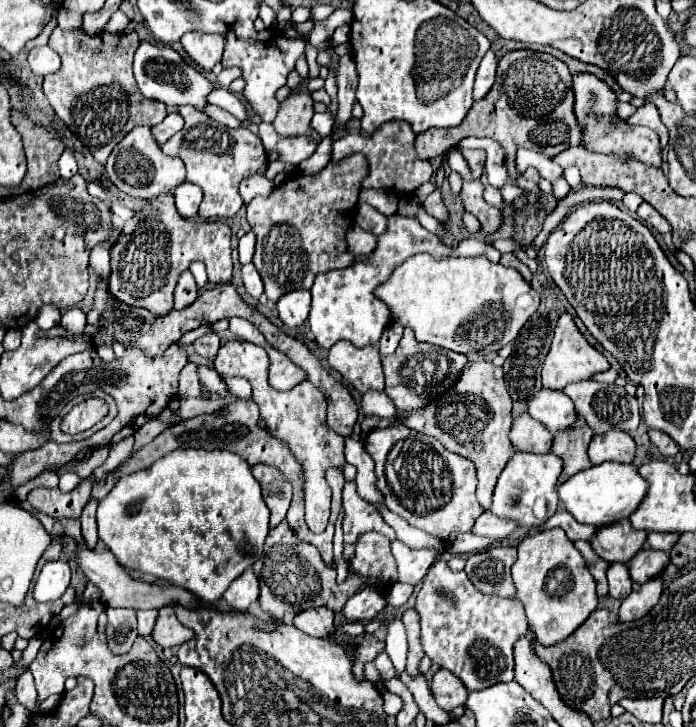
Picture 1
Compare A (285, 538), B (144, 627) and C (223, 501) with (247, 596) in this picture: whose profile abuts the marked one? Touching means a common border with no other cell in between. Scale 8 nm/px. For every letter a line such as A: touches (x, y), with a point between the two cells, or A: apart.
A: touches (258, 582)
B: apart
C: touches (233, 580)

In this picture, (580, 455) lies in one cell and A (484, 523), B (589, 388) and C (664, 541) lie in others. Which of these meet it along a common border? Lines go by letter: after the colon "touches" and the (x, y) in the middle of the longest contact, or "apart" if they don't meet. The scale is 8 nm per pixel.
A: apart
B: touches (586, 422)
C: apart

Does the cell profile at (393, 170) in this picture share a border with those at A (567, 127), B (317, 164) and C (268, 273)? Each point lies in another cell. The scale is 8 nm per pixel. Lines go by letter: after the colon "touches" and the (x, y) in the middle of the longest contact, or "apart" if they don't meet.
A: touches (416, 152)
B: touches (330, 149)
C: touches (365, 161)

